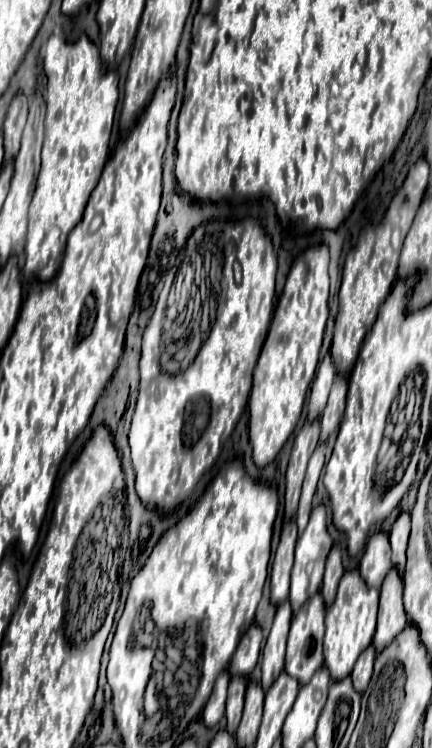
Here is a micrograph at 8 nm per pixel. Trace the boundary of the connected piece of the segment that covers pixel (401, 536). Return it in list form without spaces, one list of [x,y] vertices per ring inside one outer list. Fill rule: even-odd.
[[[401,512],[389,534],[391,550],[393,550],[393,566],[399,570],[399,574],[403,574],[403,566],[405,566],[405,548],[407,548],[409,528],[411,528],[409,512]]]

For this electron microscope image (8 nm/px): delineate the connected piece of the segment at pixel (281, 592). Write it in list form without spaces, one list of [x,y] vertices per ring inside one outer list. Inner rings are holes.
[[[289,520],[283,526],[281,540],[271,566],[271,604],[273,606],[279,606],[279,602],[285,602],[289,598],[295,542],[297,542],[297,526],[295,526],[295,520]]]

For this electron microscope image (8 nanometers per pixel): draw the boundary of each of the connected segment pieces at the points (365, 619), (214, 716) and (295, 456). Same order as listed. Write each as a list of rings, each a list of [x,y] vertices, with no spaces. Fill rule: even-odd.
[[[359,570],[345,572],[339,584],[337,598],[327,608],[327,616],[325,616],[327,632],[325,632],[323,652],[325,652],[325,668],[331,672],[333,680],[347,678],[359,654],[371,644],[375,634],[375,624],[377,624],[377,606],[379,606],[379,590],[367,588]]]
[[[225,670],[223,674],[219,674],[219,678],[215,682],[215,690],[211,692],[211,698],[209,698],[209,702],[207,702],[207,706],[205,706],[203,714],[201,714],[201,718],[203,718],[207,728],[213,728],[225,716],[227,686],[229,686],[229,672]]]
[[[319,422],[305,424],[299,430],[299,434],[293,442],[289,468],[287,468],[285,520],[295,516],[295,510],[297,510],[297,504],[299,504],[299,494],[301,494],[301,484],[303,484],[303,476],[305,476],[305,468],[307,468],[307,462],[309,462],[313,450],[317,448],[317,442],[319,442]]]

